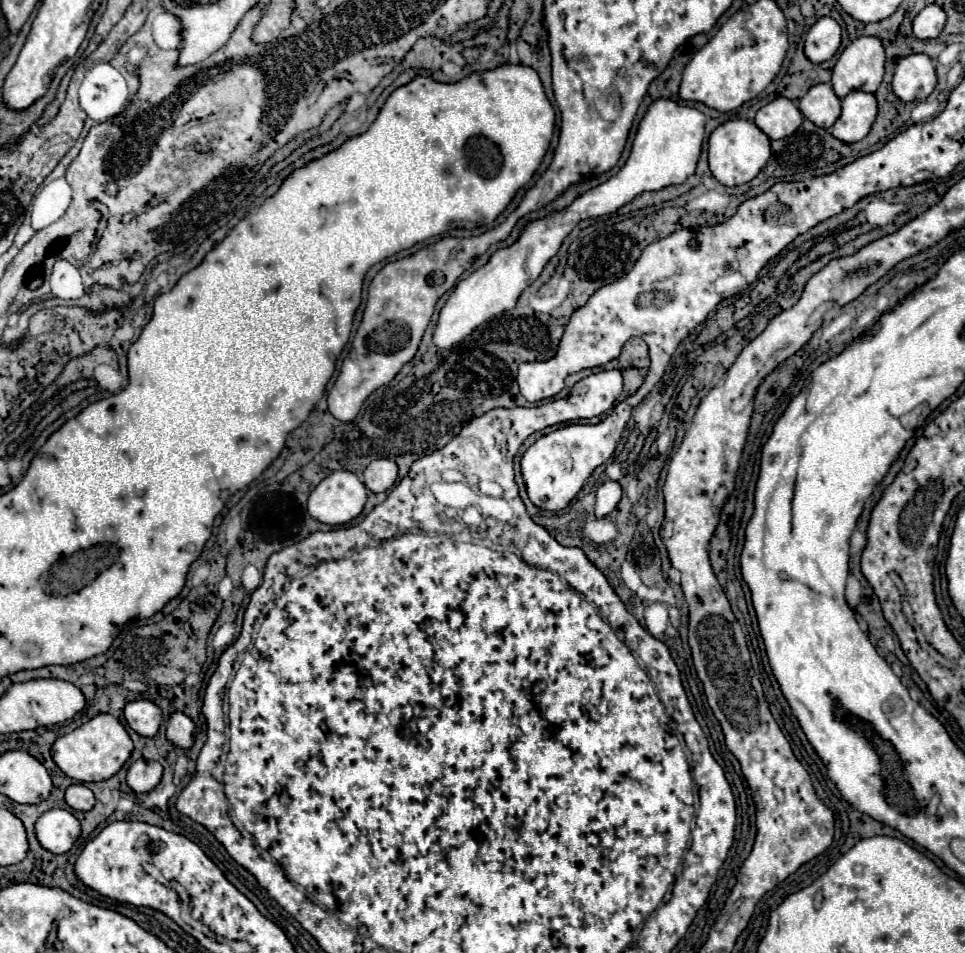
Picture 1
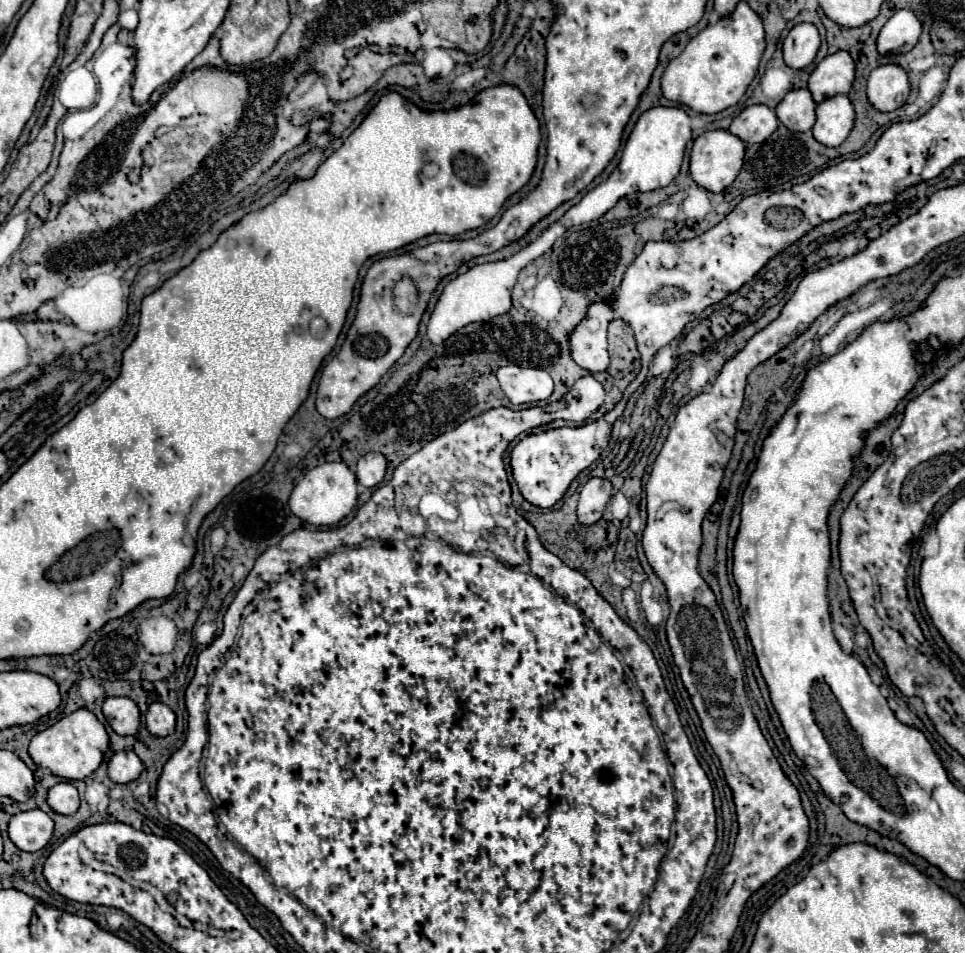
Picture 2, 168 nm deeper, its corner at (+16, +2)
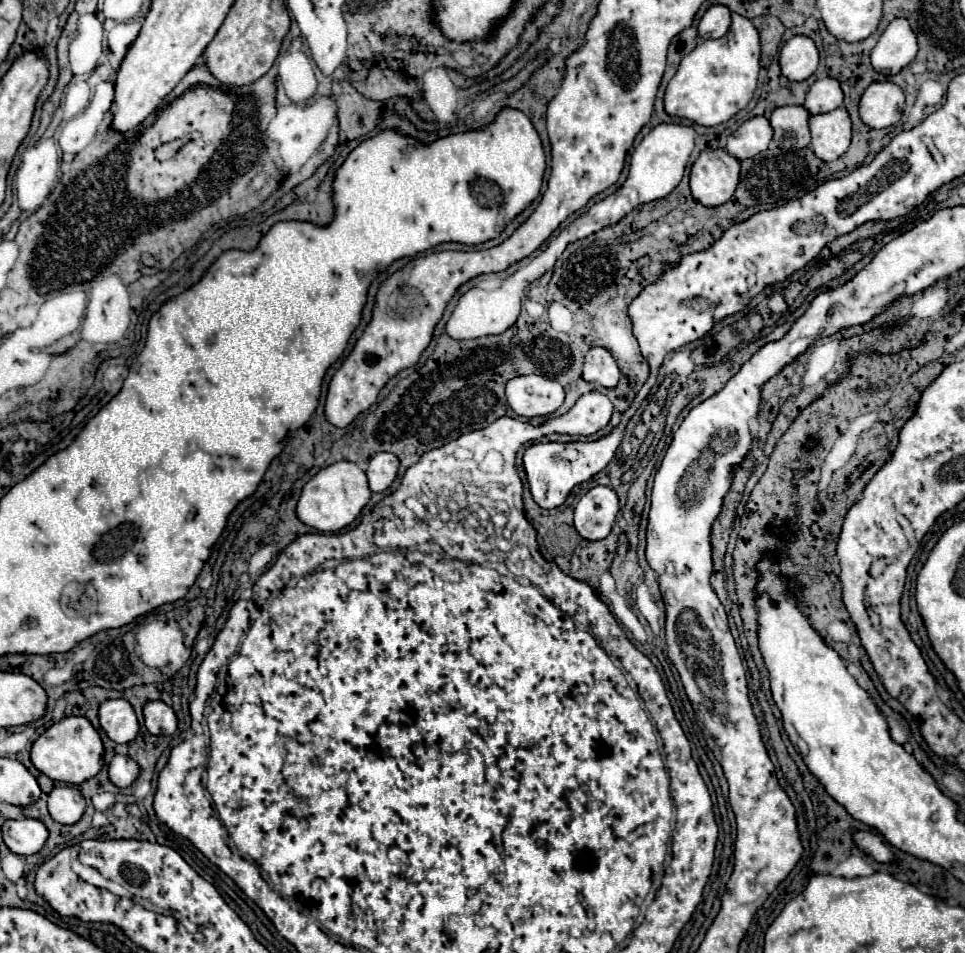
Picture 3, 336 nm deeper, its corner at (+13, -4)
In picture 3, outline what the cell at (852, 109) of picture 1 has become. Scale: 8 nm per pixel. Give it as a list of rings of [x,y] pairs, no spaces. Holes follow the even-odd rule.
[[[845,107],[835,111],[813,115],[809,119],[813,151],[823,161],[833,161],[841,157],[851,143],[851,119]]]

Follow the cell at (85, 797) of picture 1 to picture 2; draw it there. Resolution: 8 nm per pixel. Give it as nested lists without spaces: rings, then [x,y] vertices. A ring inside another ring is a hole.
[[[56,783],[48,791],[48,805],[60,815],[74,815],[80,807],[76,787],[72,783]]]

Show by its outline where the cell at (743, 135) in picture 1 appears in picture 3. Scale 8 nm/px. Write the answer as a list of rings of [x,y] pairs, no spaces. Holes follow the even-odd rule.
[[[703,149],[691,167],[691,193],[707,207],[727,203],[739,183],[739,159],[725,149]]]

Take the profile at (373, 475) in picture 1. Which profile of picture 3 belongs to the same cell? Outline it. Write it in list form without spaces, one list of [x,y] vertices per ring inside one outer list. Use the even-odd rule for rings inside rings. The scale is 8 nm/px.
[[[377,453],[369,459],[367,465],[367,479],[369,479],[369,489],[371,491],[385,491],[393,479],[397,477],[397,467],[399,459],[391,453]]]

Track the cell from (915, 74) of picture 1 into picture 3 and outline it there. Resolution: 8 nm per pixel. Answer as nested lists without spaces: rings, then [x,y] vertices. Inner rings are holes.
[[[893,81],[871,83],[859,103],[859,115],[865,125],[883,129],[901,119],[905,107],[905,93]]]

